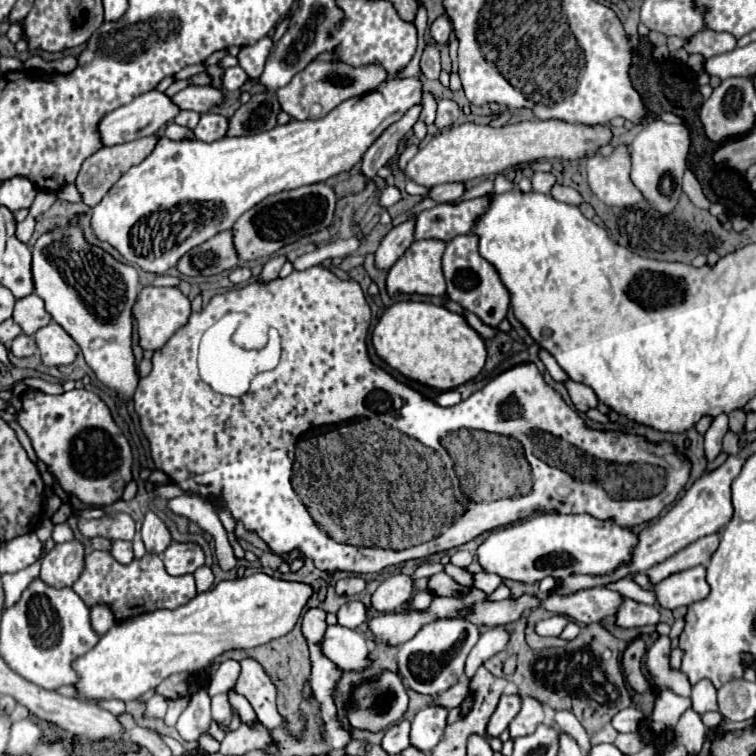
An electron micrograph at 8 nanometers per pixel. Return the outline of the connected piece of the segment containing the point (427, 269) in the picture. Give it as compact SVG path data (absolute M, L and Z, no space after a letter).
M417 240L407 252L387 270L387 294L393 298L397 294L425 294L425 296L443 296L445 280L441 272L441 256L445 242L441 240Z

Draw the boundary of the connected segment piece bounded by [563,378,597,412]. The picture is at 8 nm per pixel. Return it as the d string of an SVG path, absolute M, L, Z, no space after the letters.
M567 378L563 382L563 386L567 388L567 392L571 396L571 402L575 404L575 408L579 412L587 412L589 408L595 408L597 406L597 396L595 396L593 390L589 390L589 386L579 384L579 382L571 380L571 378Z

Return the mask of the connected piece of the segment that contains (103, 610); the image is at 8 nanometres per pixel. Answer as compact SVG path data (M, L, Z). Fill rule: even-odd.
M95 604L91 608L91 626L99 636L103 636L117 622L113 610L107 604Z

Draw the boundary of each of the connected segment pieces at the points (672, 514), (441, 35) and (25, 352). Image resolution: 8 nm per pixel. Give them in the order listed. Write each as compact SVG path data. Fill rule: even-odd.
M729 456L719 468L699 476L693 482L693 486L685 492L685 496L665 516L661 516L653 526L649 526L645 532L639 534L639 544L635 546L631 564L619 566L611 576L569 576L569 578L561 580L561 586L557 588L557 594L575 592L575 590L581 590L581 588L603 586L603 584L607 584L607 580L619 580L619 578L625 578L625 576L635 574L635 572L645 572L653 564L659 564L659 562L671 558L673 554L677 554L679 550L683 550L685 546L695 542L697 538L703 538L707 534L713 534L713 532L721 530L733 516L731 484L739 476L745 460L747 458L741 458L741 456Z
M441 16L431 24L431 38L437 44L445 44L449 40L449 34L451 34L451 22L447 18Z
M19 334L13 344L11 344L11 352L13 356L17 358L23 358L23 356L33 356L37 352L37 344L35 344L35 338L33 336L27 336L27 334Z

